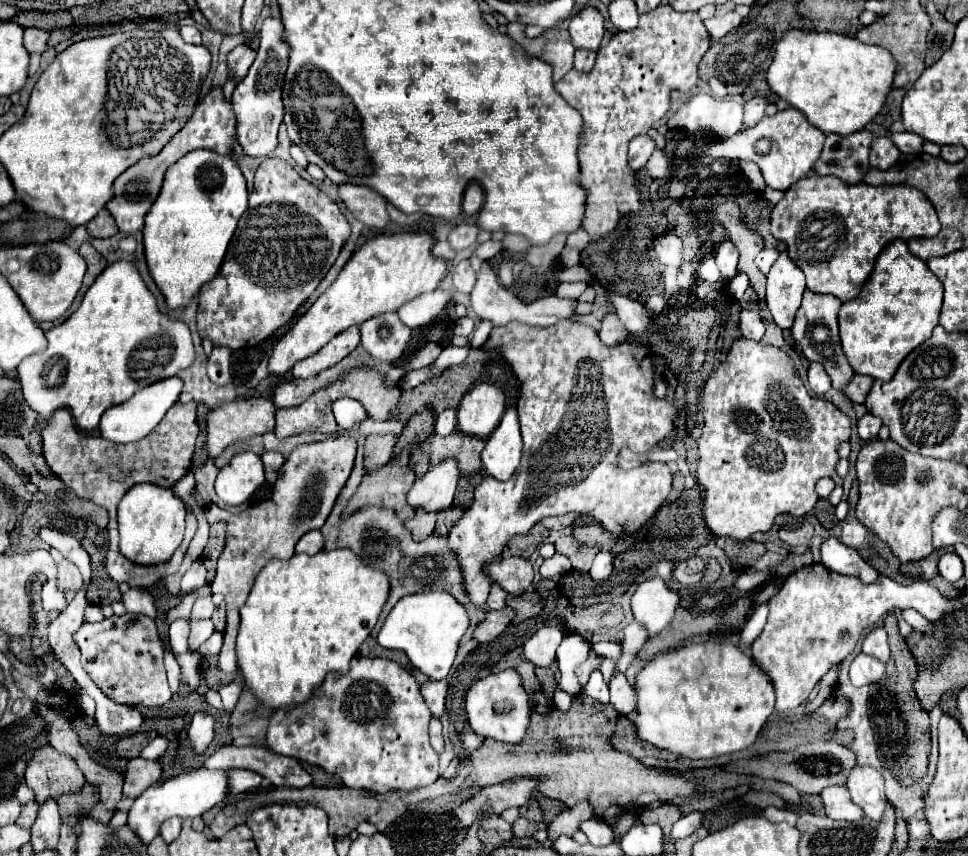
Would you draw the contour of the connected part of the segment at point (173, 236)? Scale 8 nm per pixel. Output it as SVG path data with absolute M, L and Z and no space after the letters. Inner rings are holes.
M200 149L184 155L166 171L162 193L158 195L158 201L154 201L150 213L146 215L142 235L144 235L144 255L148 271L154 283L158 285L160 293L164 295L168 309L182 309L188 303L192 303L192 299L196 299L196 295L200 293L202 285L206 285L206 281L212 281L218 275L218 267L224 261L238 219L246 209L248 209L246 179L234 157L222 157Z

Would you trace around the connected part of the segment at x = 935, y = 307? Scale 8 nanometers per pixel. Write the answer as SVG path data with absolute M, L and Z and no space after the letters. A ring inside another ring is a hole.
M902 239L886 245L860 295L840 307L842 351L854 373L890 381L902 359L932 335L940 307L942 283L928 265L914 257Z

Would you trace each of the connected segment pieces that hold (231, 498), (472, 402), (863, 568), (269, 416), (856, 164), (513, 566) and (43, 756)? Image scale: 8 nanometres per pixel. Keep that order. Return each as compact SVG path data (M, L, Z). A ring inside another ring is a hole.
M252 451L238 453L224 469L220 469L216 477L216 495L226 505L242 505L262 483L264 469L260 457Z
M490 383L474 385L458 407L458 429L472 437L486 439L506 411L506 397Z
M828 537L820 545L820 557L822 565L828 567L830 571L842 573L842 575L854 575L860 577L864 583L876 581L878 573L874 567L870 567L854 547L846 547L840 539Z
M248 399L248 401L232 401L224 403L208 413L208 451L210 457L218 457L228 445L240 439L248 439L266 431L274 431L274 413L276 407L268 399Z
M862 129L850 137L826 135L826 143L820 159L814 165L818 175L836 175L846 183L856 183L864 179L868 171L868 153L870 153L872 133Z
M502 553L498 561L486 563L484 569L486 573L490 573L490 579L494 585L500 585L508 595L514 595L514 597L522 595L530 587L534 577L530 559L508 555L508 553Z
M52 745L38 749L32 761L26 767L26 785L34 791L38 803L48 801L50 797L60 797L64 793L76 793L86 783L82 771L76 763L60 755Z

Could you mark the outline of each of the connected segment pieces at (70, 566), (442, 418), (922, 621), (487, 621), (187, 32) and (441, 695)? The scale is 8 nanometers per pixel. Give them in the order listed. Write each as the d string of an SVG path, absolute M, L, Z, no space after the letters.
M56 559L60 561L60 587L62 591L78 591L82 587L82 577L80 577L80 571L74 563L70 563L68 559Z
M446 409L446 411L442 411L440 415L438 415L438 419L436 419L436 427L434 427L434 431L436 431L436 435L450 435L452 431L456 429L456 411L454 409Z
M904 609L902 615L904 615L904 619L910 623L910 627L912 627L914 631L918 631L918 633L932 635L934 629L936 629L936 625L934 625L932 621L928 621L926 617L922 617L922 615L920 615L918 611L914 611L914 609Z
M508 607L498 609L498 611L496 609L486 611L486 617L480 625L476 625L472 639L478 641L478 643L490 643L492 639L496 639L508 627L512 617L514 617L514 611L508 609Z
M180 25L180 27L178 27L178 31L180 31L180 35L184 37L184 41L186 41L186 43L194 43L194 45L198 45L198 43L200 43L200 31L198 31L196 27Z
M428 681L420 689L422 689L422 697L428 703L432 715L440 719L444 713L444 705L446 705L446 691L448 691L446 681Z

